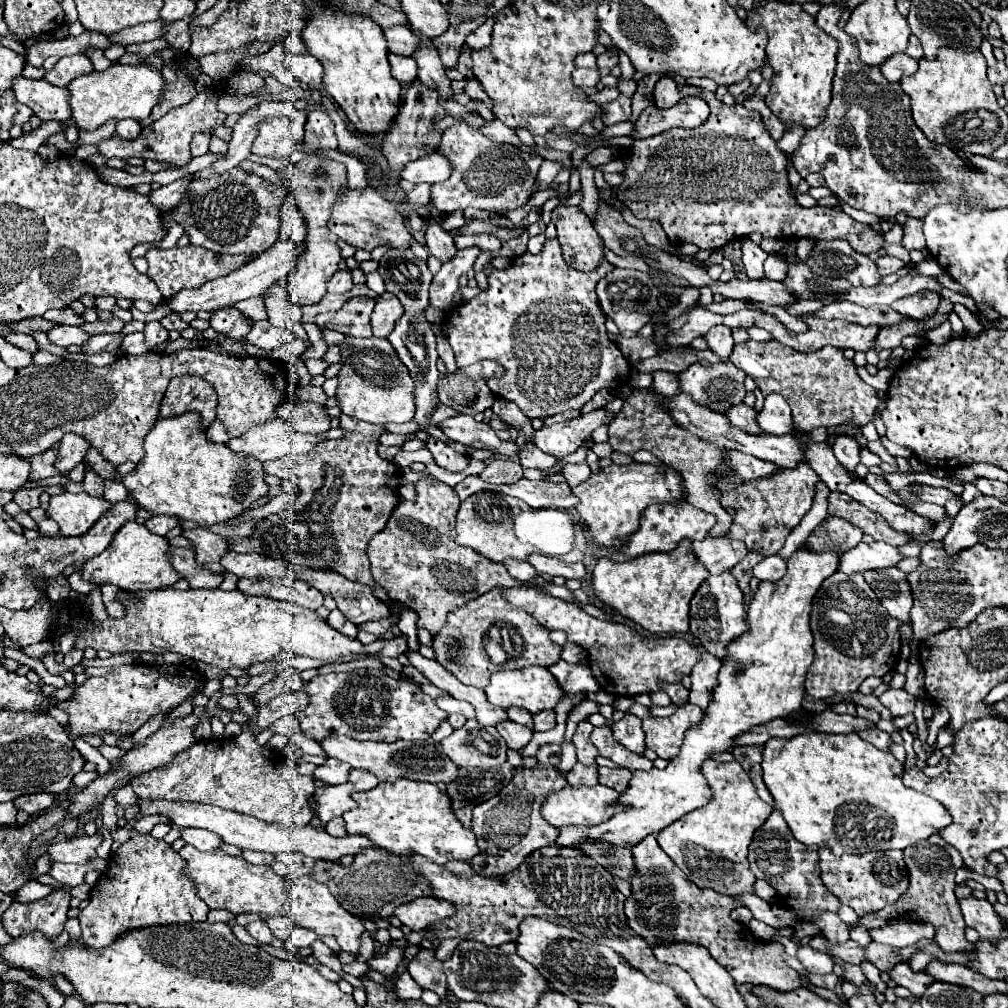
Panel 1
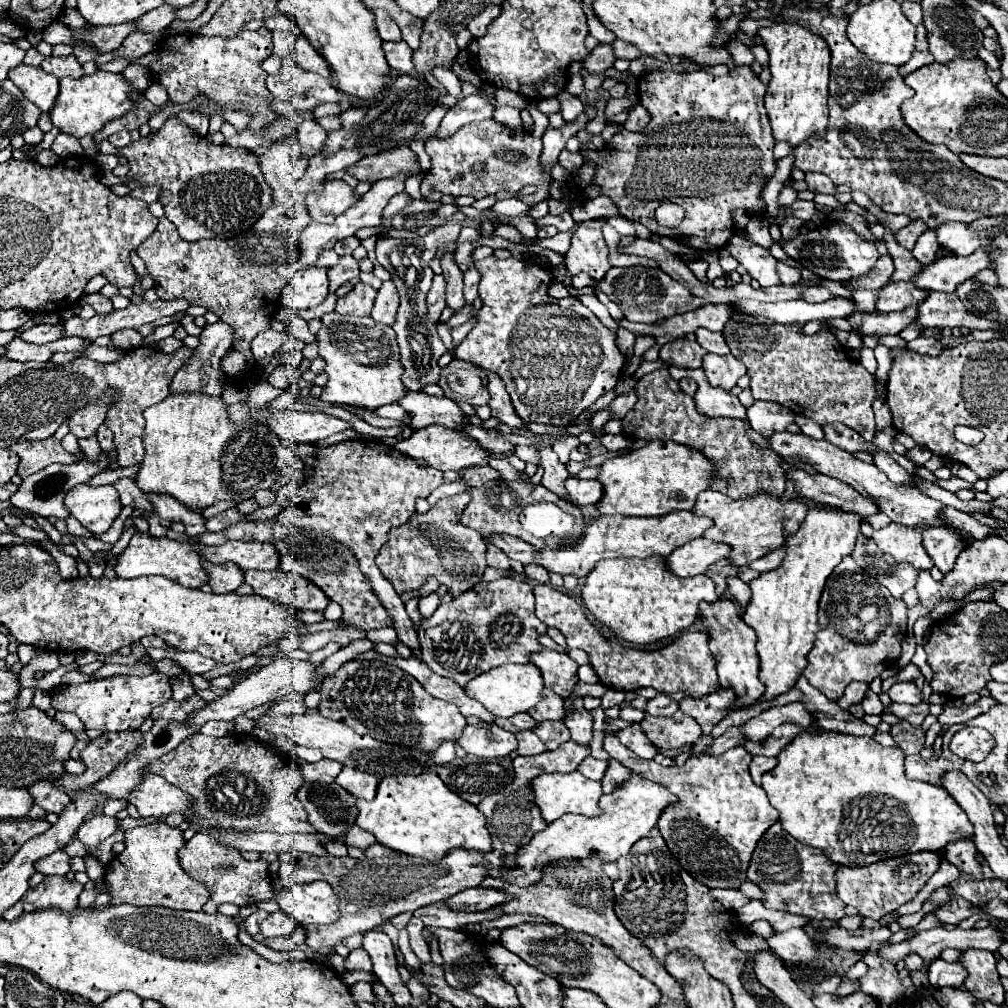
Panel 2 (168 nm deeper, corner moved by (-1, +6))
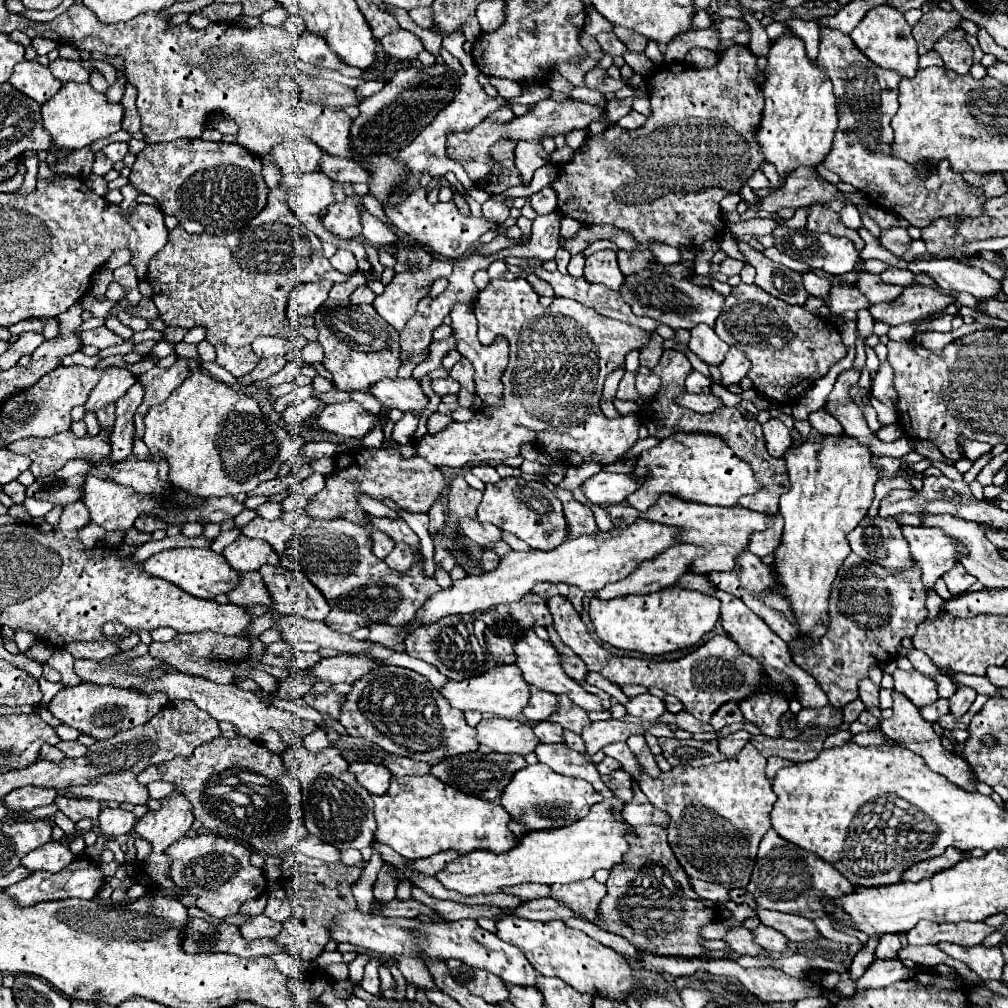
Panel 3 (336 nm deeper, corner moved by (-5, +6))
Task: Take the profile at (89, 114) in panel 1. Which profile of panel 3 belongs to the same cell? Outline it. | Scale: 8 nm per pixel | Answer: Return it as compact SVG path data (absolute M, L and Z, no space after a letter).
M65 83L47 103L41 107L43 125L51 133L53 141L63 149L81 149L89 143L109 137L121 129L123 107L121 103L109 103L105 93L97 93L89 83Z

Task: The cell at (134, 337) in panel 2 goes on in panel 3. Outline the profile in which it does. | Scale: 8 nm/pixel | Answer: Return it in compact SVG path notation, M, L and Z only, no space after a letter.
M97 327L93 331L83 331L81 339L83 339L83 345L93 345L97 349L107 349L107 347L123 343L123 339L119 335L115 335L113 331L109 331L107 327Z

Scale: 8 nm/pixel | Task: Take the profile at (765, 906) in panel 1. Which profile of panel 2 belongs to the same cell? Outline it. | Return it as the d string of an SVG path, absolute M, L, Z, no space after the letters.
M711 889L711 897L715 897L729 911L737 911L749 903L749 899L739 889Z

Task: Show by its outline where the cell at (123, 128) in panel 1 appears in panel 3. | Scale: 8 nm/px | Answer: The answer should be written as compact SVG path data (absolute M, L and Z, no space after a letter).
M111 143L103 149L103 153L115 163L115 161L121 161L125 157L125 153L129 151L129 145L127 143Z

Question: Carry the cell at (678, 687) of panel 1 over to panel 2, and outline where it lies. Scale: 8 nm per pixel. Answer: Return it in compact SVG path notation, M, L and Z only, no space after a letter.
M659 693L655 699L647 701L647 707L645 707L645 713L647 715L673 715L677 711L677 701L669 699L667 695Z

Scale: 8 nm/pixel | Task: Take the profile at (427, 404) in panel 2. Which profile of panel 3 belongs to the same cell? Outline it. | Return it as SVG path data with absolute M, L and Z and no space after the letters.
M381 379L371 395L379 399L379 403L387 409L401 409L403 413L411 413L417 419L423 415L429 405L429 397L421 391L419 383L411 379Z

